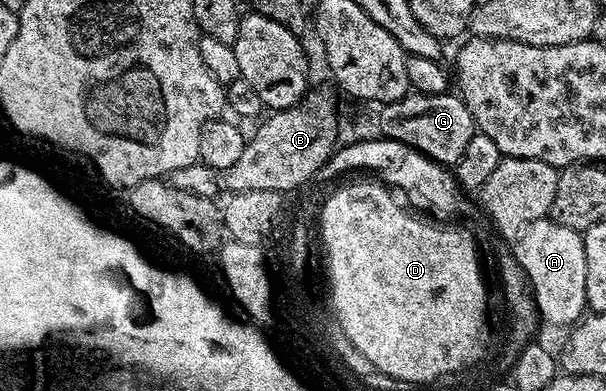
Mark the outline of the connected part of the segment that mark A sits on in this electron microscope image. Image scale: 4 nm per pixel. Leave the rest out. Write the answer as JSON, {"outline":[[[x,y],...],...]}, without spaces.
{"outline":[[[551,219],[536,221],[520,234],[514,252],[526,271],[541,318],[552,325],[571,327],[585,316],[586,247],[581,230],[571,229]]]}

